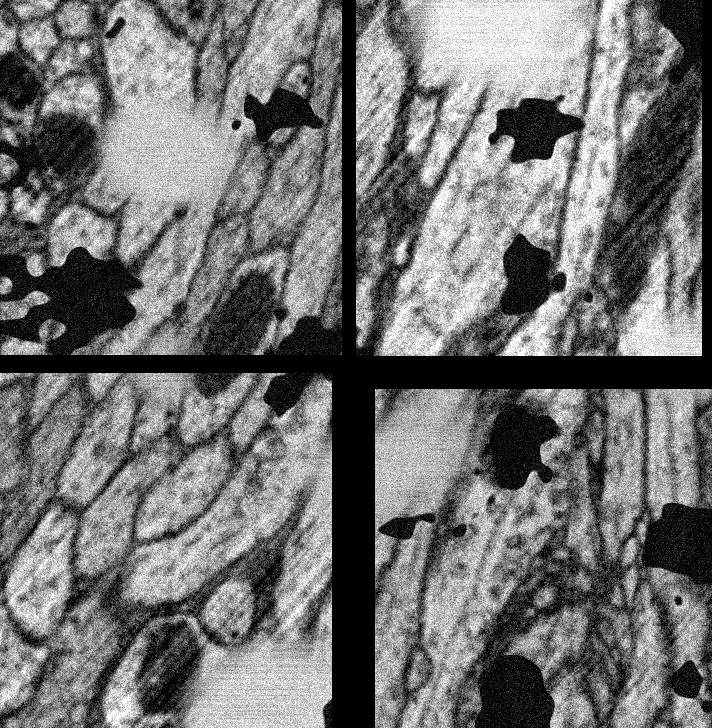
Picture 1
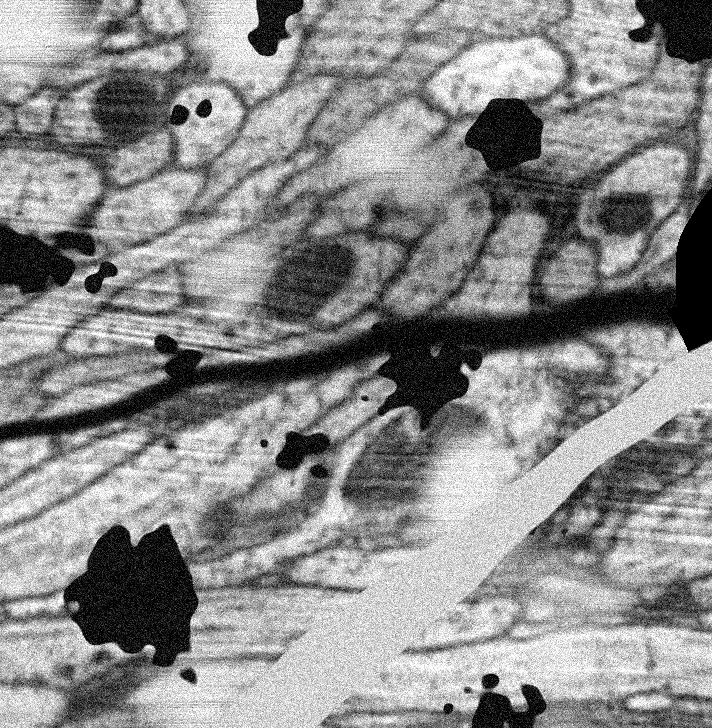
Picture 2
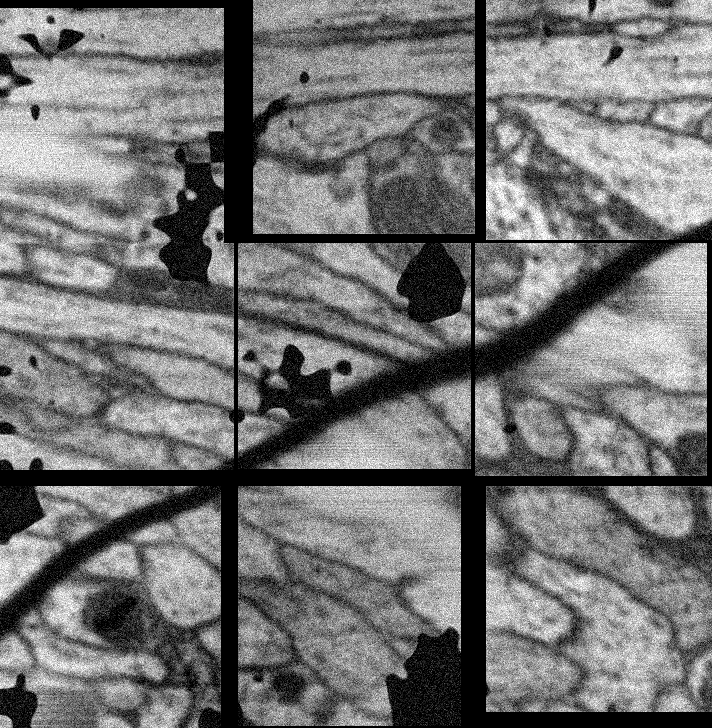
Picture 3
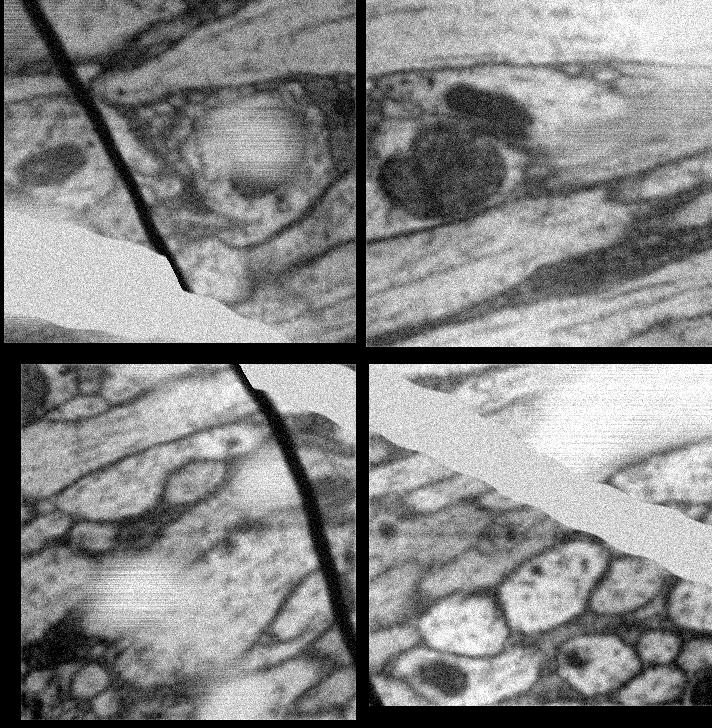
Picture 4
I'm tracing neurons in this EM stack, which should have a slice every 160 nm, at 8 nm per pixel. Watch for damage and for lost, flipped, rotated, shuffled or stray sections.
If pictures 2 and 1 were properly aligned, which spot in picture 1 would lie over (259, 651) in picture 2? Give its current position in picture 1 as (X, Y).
(669, 260)

